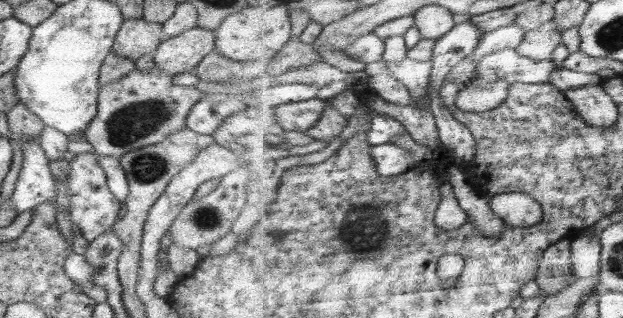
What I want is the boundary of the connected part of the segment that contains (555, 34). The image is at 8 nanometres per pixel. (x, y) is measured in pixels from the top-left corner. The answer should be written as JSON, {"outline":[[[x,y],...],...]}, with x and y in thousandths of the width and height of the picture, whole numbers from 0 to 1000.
{"outline":[[[892,60],[854,91],[844,126],[831,145],[831,167],[857,189],[884,189],[889,164],[902,145],[905,97],[899,91],[899,72]]]}

